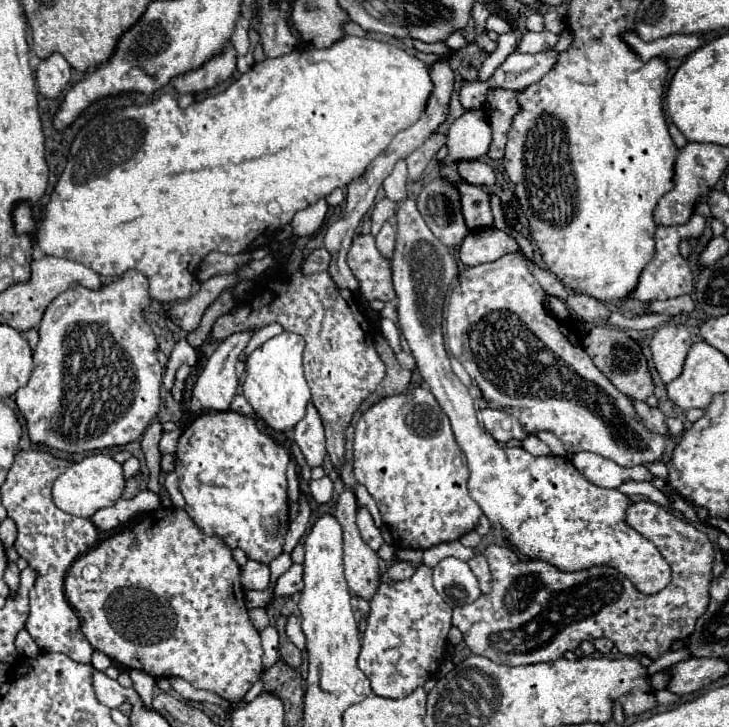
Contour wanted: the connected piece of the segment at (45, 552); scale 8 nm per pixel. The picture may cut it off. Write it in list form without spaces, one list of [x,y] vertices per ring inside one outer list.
[[[19,451],[1,487],[1,497],[7,515],[17,523],[19,535],[15,547],[19,555],[27,559],[29,565],[39,573],[29,593],[29,615],[25,621],[25,629],[45,653],[63,653],[73,661],[89,665],[93,647],[83,637],[79,617],[65,599],[63,579],[67,567],[95,545],[97,529],[91,519],[73,517],[55,507],[55,503],[51,501],[51,485],[67,467],[67,461],[55,459],[47,451]]]

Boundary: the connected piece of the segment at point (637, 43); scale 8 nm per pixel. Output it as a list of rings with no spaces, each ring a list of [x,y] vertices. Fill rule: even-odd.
[[[625,33],[623,39],[629,43],[629,47],[643,59],[649,61],[651,57],[687,57],[697,47],[703,45],[699,35],[669,35],[651,43],[645,43],[635,33]]]

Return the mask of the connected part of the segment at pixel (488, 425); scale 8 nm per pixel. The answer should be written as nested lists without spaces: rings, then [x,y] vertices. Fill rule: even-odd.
[[[481,409],[477,411],[477,419],[479,425],[493,435],[495,441],[499,443],[507,443],[509,439],[519,439],[523,441],[529,433],[519,425],[519,421],[515,421],[515,417],[511,417],[509,413],[501,411],[501,409]]]

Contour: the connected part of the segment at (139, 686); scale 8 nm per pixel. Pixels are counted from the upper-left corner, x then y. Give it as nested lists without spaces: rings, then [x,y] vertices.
[[[129,669],[127,671],[131,681],[133,681],[133,689],[139,693],[141,701],[143,701],[143,707],[145,709],[151,709],[151,693],[153,693],[153,687],[155,687],[155,679],[143,671],[137,671],[137,669]]]

